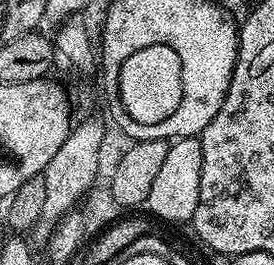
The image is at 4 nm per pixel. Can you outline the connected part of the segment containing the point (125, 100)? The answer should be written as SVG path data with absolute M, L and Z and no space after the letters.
M159 43L128 57L119 70L119 97L125 116L139 124L158 124L170 117L182 99L182 65L178 53Z

